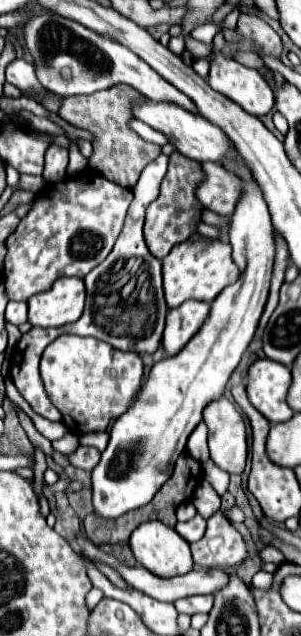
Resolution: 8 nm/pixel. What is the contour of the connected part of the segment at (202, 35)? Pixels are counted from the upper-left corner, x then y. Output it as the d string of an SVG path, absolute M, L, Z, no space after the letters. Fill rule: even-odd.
M223 19L213 21L213 23L207 23L205 27L197 27L195 31L191 31L191 37L195 37L197 41L207 43L207 45L213 49L213 35L215 35L215 33L219 33L221 25L223 25Z

